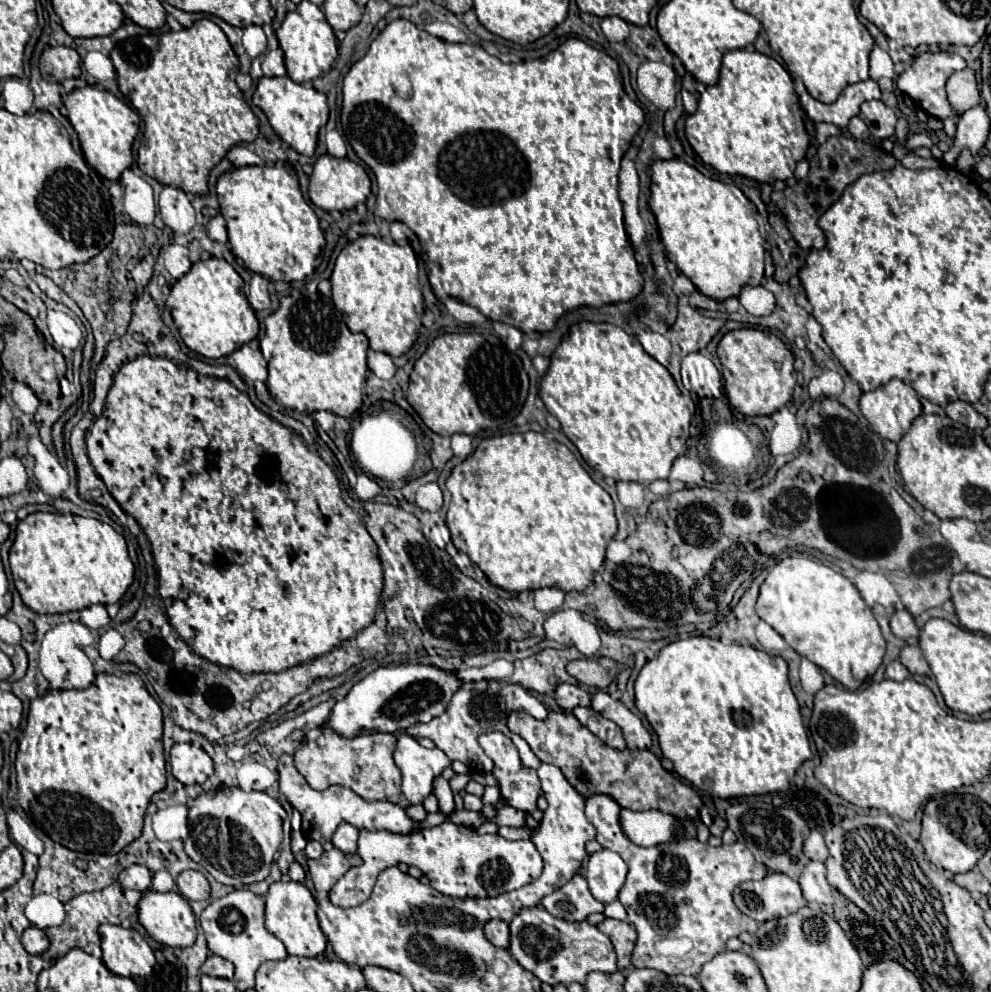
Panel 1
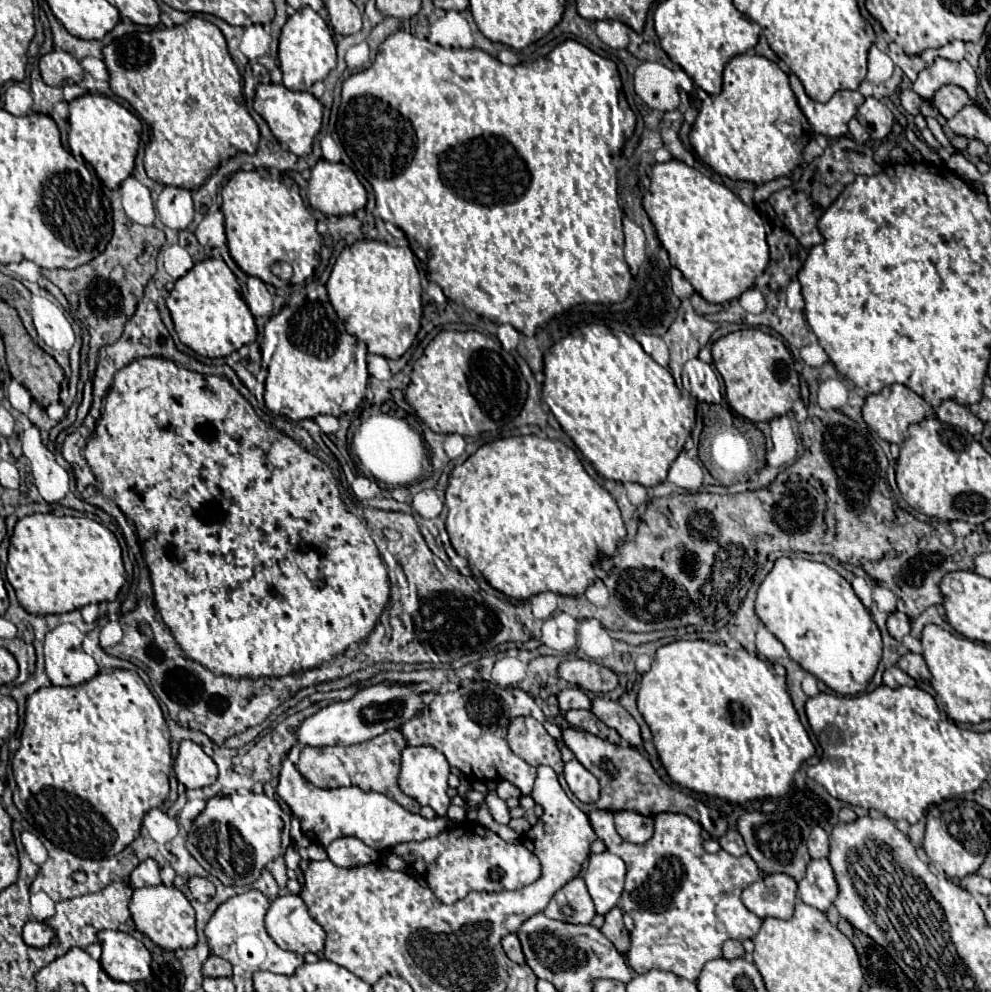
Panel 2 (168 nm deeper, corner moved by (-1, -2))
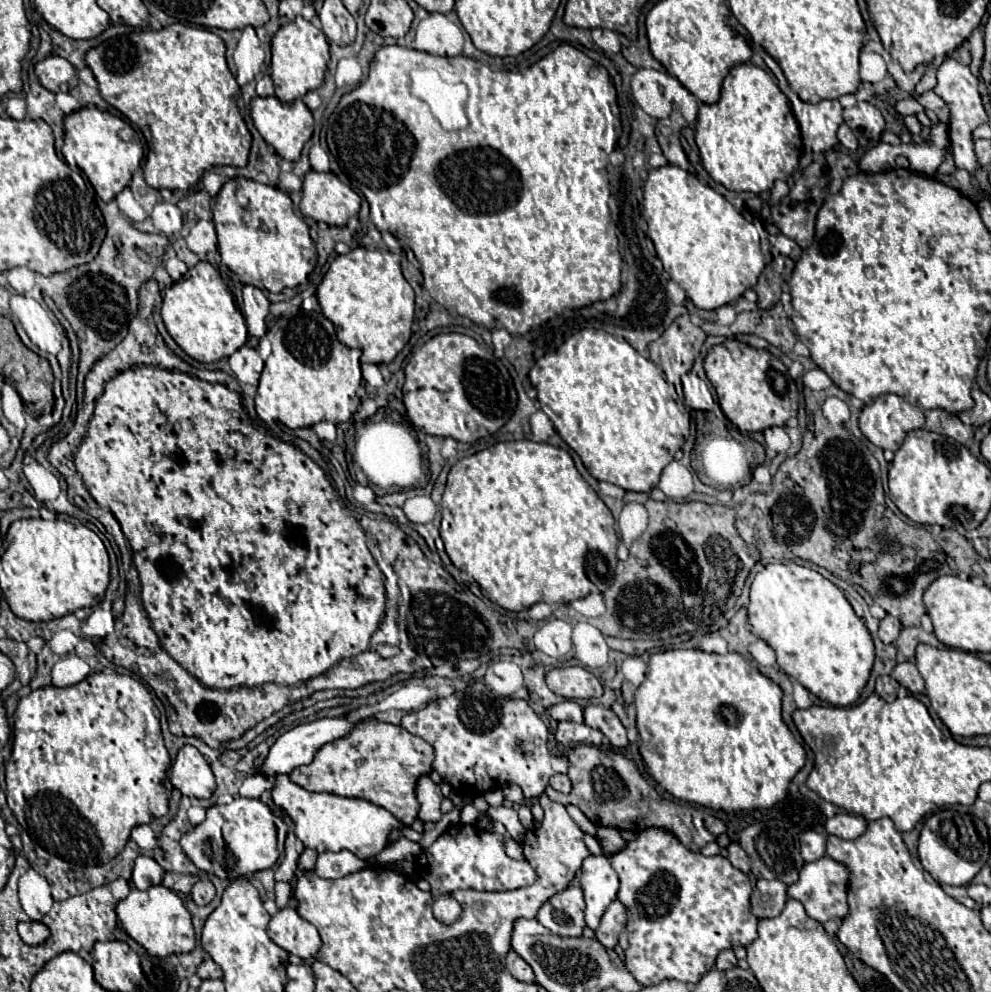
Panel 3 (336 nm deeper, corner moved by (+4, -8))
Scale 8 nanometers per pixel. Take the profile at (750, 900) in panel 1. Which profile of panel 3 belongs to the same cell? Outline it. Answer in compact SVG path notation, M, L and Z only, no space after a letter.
M757 880L751 894L751 914L755 918L775 918L787 902L787 886L779 880Z

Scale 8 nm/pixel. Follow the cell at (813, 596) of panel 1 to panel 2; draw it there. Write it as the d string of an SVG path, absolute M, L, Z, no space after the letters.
M778 558L758 588L756 614L760 616L762 624L784 644L790 658L806 672L822 680L830 690L842 696L866 692L866 686L882 658L882 638L876 622L854 594L850 582L844 580L836 570L806 558Z

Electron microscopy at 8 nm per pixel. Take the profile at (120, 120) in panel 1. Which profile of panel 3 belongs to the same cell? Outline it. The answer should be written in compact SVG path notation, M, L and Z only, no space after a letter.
M81 108L65 116L64 132L63 156L64 152L75 152L77 166L85 172L103 202L113 200L125 186L129 186L133 172L141 164L143 148L139 142L133 142L135 132L123 118L97 108Z

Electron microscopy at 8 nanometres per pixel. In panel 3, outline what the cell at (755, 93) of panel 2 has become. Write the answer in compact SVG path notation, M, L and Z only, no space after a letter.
M751 62L729 70L719 102L699 104L695 144L703 168L715 182L727 190L753 194L771 190L775 180L789 180L799 166L803 146L799 124L787 96L777 86L777 78Z

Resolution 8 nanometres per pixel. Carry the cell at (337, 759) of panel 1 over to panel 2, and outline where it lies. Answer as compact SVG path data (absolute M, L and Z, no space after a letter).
M386 730L368 742L350 744L350 746L324 746L324 748L310 748L304 746L300 752L298 772L318 788L338 788L338 786L358 786L362 790L382 792L388 798L396 800L402 808L412 814L420 812L420 804L414 802L410 796L402 794L398 786L398 774L402 768L402 750L406 748L406 738L400 730Z

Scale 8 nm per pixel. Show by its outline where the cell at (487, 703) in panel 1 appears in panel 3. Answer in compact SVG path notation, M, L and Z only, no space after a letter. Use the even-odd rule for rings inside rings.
M473 682L463 692L457 692L453 696L437 698L421 710L407 712L403 716L401 726L407 732L423 738L427 744L433 746L433 750L435 750L433 770L437 770L441 774L441 778L445 782L449 782L453 792L459 796L473 798L473 796L485 794L495 788L505 788L509 784L517 784L523 790L525 798L537 798L545 792L545 788L549 786L549 778L553 774L567 772L567 768L569 768L569 760L565 754L553 754L547 748L549 730L525 700L495 696L481 682ZM517 736L531 736L531 758L527 758L525 754L521 754L517 750Z

